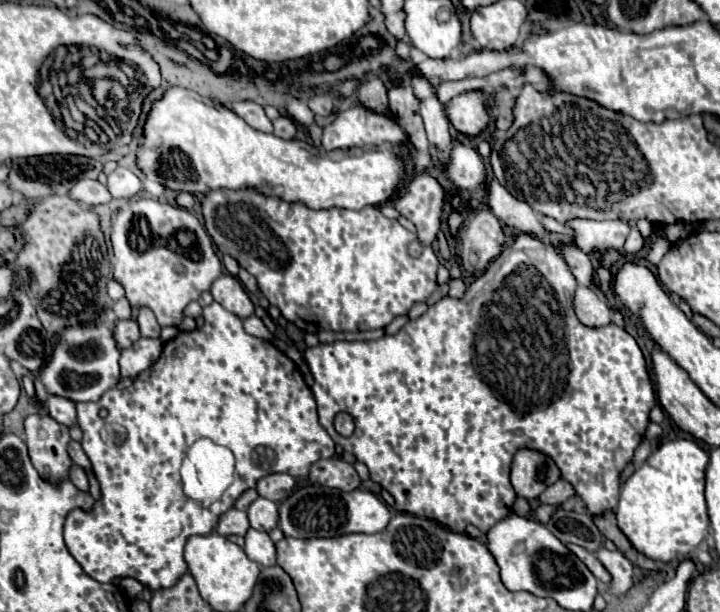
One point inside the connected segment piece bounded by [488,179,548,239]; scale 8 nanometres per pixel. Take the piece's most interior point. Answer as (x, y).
(515, 213)

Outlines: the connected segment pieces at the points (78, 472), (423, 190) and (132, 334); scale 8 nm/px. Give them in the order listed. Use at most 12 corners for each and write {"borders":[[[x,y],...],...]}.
{"borders":[[[80,465],[70,467],[70,481],[88,491],[86,471]],[[434,177],[406,185],[394,207],[430,247],[440,231],[446,193]],[[134,319],[118,321],[112,327],[116,345],[126,349],[140,337]]]}

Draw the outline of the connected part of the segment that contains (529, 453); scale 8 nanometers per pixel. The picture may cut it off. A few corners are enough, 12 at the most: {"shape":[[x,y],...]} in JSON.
{"shape":[[536,449],[512,461],[512,487],[534,499],[560,479],[560,469]]}

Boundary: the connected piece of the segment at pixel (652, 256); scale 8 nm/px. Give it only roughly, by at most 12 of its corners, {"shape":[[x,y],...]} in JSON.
{"shape":[[660,235],[650,248],[647,260],[657,265],[671,243]]}

